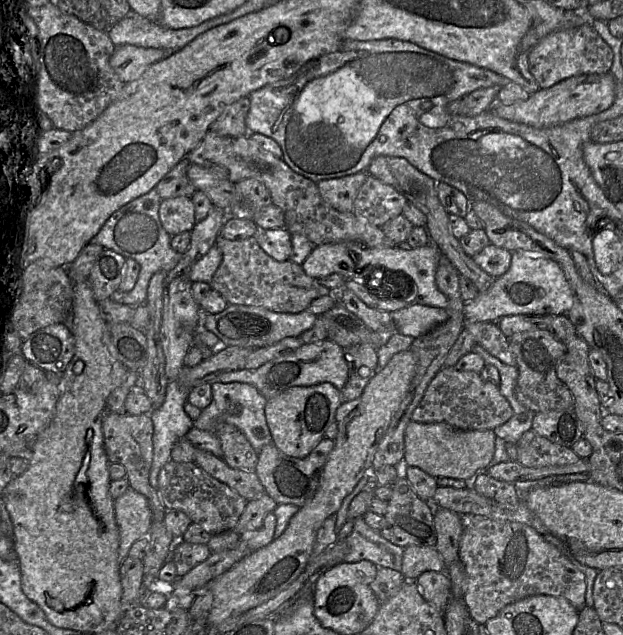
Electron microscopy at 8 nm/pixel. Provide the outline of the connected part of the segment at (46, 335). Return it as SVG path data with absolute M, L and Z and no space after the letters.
M65 323L40 329L22 342L24 359L49 376L60 376L74 355L74 337Z

